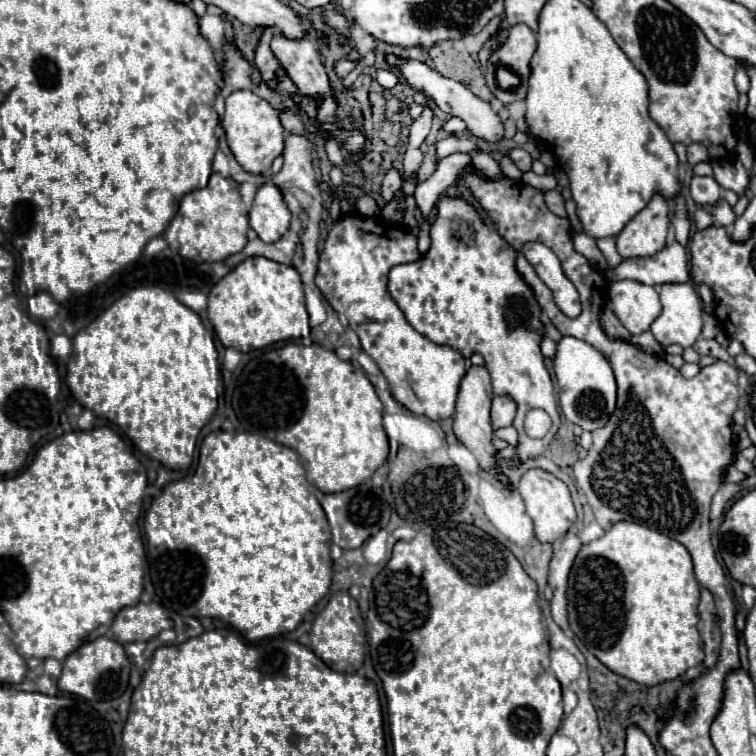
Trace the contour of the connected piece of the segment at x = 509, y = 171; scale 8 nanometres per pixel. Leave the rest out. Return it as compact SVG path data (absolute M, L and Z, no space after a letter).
M502 157L500 169L502 169L502 173L504 173L508 179L514 179L514 181L520 181L520 179L522 179L522 173L518 171L518 167L516 167L508 157Z

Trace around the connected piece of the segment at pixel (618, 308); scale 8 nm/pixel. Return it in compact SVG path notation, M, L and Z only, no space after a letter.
M628 279L610 283L608 305L632 335L648 331L662 311L654 287Z

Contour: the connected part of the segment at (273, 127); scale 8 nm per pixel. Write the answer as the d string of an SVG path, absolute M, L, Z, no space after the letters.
M236 91L226 97L226 113L222 117L222 125L226 129L226 141L236 161L244 167L244 171L252 175L266 173L274 159L284 151L286 131L280 121L280 113L262 97L252 91Z

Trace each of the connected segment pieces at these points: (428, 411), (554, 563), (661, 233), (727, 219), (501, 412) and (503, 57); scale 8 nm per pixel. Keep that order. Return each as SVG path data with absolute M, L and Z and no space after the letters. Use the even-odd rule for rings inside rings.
M358 213L342 215L330 229L324 251L320 253L316 287L336 313L346 315L358 333L362 349L376 361L390 383L392 397L406 405L414 415L442 421L454 415L460 381L466 375L464 357L446 345L436 345L420 335L404 317L388 293L388 273L396 265L420 259L416 237L404 227L380 225L376 219Z
M568 531L564 539L556 545L556 551L550 561L550 571L548 571L548 585L554 591L552 597L552 617L554 621L566 629L568 627L568 617L566 617L566 581L570 567L576 559L576 553L580 551L582 543L580 537L574 531Z
M654 193L652 201L642 209L616 237L618 253L624 259L650 257L666 245L666 233L670 227L670 205L660 193Z
M720 199L720 201L714 205L712 215L714 215L714 223L716 223L716 225L722 225L724 229L730 229L730 227L734 225L734 221L736 221L736 215L732 213L732 207L730 207L724 199Z
M496 395L492 399L492 427L500 429L500 427L508 427L514 421L518 405L514 405L514 399L506 397L506 395Z
M518 23L514 27L508 27L508 39L498 45L486 67L486 83L490 91L500 99L502 103L512 103L518 99L526 97L526 87L528 87L528 77L530 77L530 59L536 51L536 33L530 31L530 27ZM506 67L512 73L520 77L520 85L516 89L500 89L496 83L496 69Z

